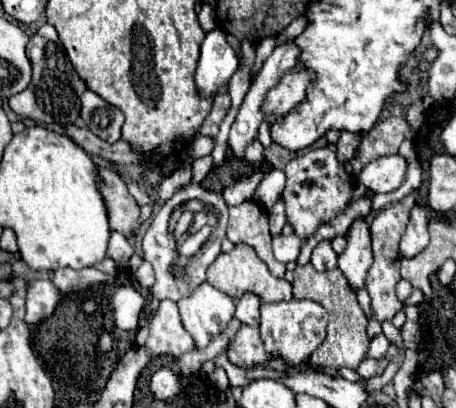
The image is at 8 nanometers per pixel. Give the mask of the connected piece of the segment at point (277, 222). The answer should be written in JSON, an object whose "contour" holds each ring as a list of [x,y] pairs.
{"contour":[[[279,199],[275,203],[275,207],[269,211],[269,231],[271,231],[271,235],[277,237],[281,233],[281,229],[283,229],[283,225],[285,225],[285,205]]]}

